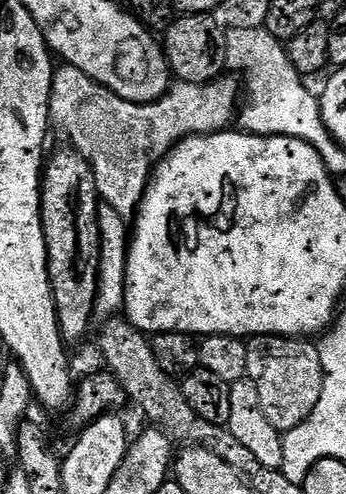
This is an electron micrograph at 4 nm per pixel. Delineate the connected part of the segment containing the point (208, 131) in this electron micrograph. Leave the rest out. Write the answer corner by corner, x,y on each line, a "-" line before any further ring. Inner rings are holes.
63,65
51,81
51,119
71,138
70,146
87,159
99,198
124,217
138,212
153,168
176,143
190,135
212,135
232,126
241,87
228,77
209,83
176,82
154,103
123,100
89,78
81,69

